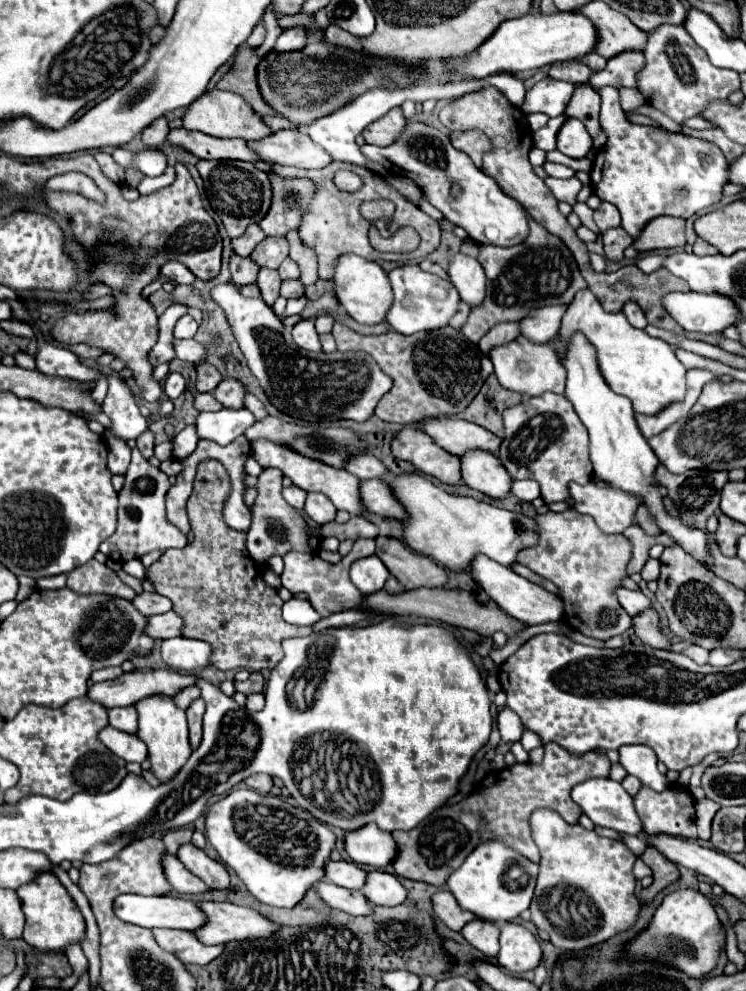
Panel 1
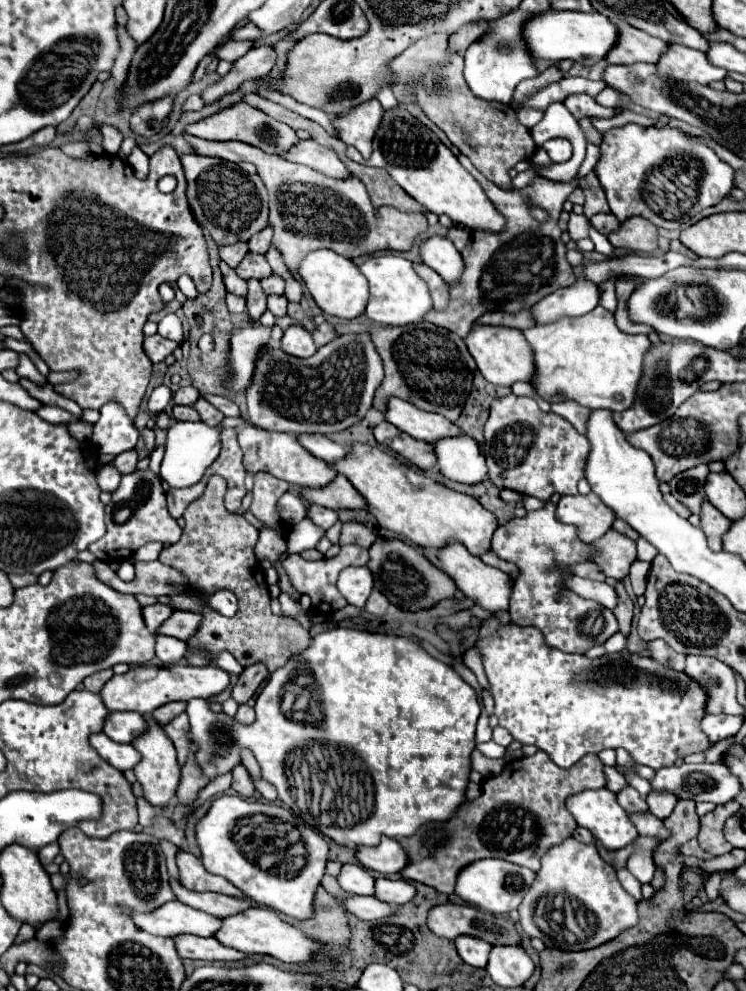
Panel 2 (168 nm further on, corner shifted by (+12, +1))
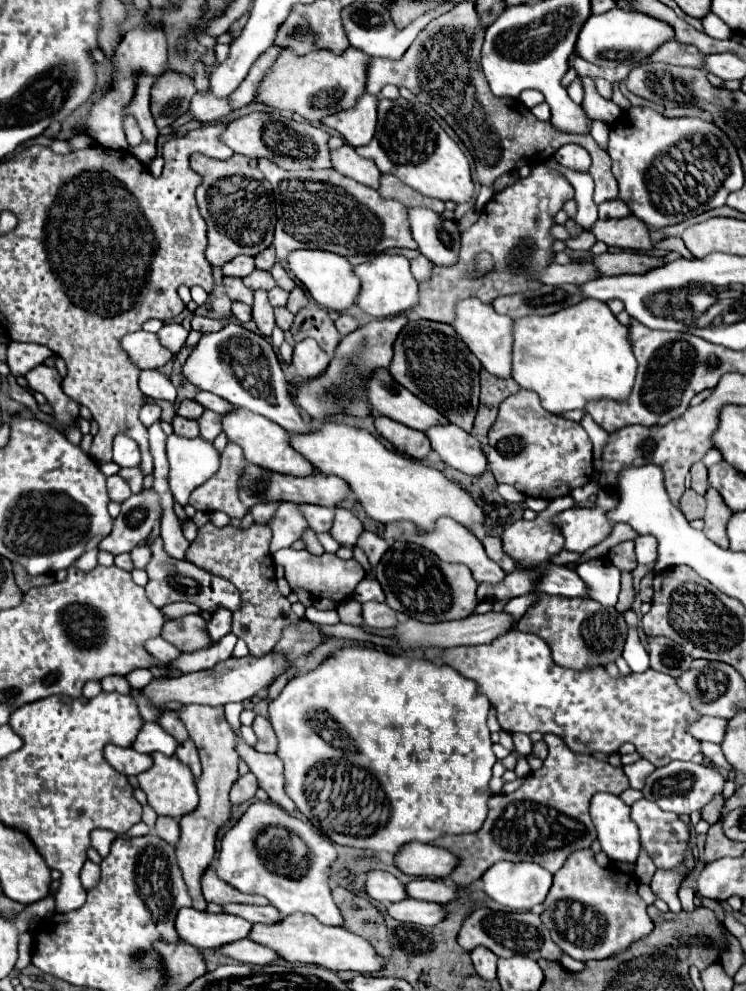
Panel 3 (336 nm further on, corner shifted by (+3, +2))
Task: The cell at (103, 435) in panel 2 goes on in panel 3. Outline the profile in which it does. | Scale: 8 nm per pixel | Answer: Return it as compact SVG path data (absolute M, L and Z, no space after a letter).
M118 434L118 438L114 438L114 458L112 460L120 468L138 466L138 462L140 462L140 450L138 450L136 442L132 442L130 438Z

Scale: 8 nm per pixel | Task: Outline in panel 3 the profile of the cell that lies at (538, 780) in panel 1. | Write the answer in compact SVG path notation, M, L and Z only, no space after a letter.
M546 734L544 742L548 744L548 758L544 760L542 768L536 772L530 772L524 778L524 786L520 790L516 790L514 794L494 794L490 798L490 812L488 818L484 822L484 826L474 832L474 834L460 834L460 836L442 836L438 838L434 844L454 852L458 856L458 866L454 868L454 872L450 874L452 882L458 886L470 886L472 882L476 882L478 878L482 878L482 874L496 864L498 860L512 860L512 862L536 862L542 868L546 868L548 872L558 872L562 868L562 864L566 862L566 858L576 852L578 848L590 848L592 842L596 840L596 828L592 824L590 818L590 800L596 792L610 792L610 794L622 794L624 790L628 790L628 778L622 770L622 766L610 766L608 762L596 760L594 756L586 756L586 754L578 754L572 752L566 742L554 734Z

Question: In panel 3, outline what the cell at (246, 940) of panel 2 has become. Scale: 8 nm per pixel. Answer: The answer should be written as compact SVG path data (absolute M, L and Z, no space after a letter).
M308 914L286 916L284 922L280 922L278 926L254 924L254 930L250 932L250 940L274 948L286 962L316 964L332 972L354 970L360 974L370 974L370 972L380 972L384 968L384 958L374 950L374 946L368 940L348 932L346 928L324 926L314 916L308 916Z

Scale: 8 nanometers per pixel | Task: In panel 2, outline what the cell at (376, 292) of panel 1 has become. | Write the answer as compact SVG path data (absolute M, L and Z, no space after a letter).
M319 249L319 251L309 253L303 259L299 275L305 281L309 293L317 301L317 305L325 313L335 315L339 319L355 319L365 313L365 307L369 301L369 285L367 285L365 275L361 275L359 267L351 259L341 257L339 253L329 251L329 249Z

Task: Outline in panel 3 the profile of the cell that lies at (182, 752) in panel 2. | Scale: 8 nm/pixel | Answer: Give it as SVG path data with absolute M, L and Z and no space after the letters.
M188 740L188 742L184 742L184 744L178 746L176 758L192 770L194 778L200 776L200 772L202 772L202 770L200 770L200 760L198 760L198 752L194 750L194 742L192 742L192 740Z

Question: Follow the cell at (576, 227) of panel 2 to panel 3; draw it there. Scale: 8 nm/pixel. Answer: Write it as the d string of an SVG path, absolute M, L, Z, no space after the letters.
M584 230L580 238L568 238L566 246L572 250L590 250L594 246L594 242L596 242L596 238L592 234L588 234L588 230Z

